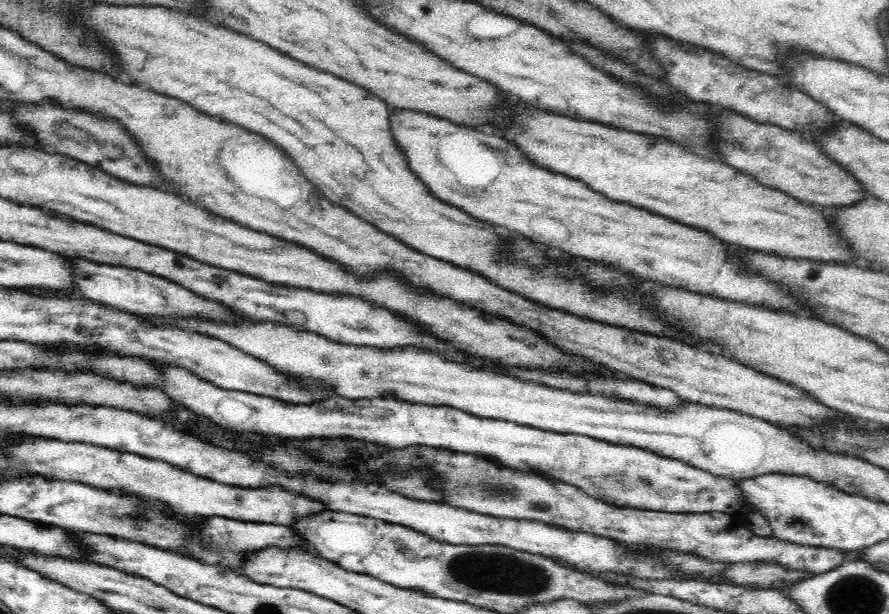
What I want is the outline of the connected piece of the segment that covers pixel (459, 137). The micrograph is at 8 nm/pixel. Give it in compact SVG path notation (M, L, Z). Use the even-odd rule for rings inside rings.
M391 108L388 114L388 125L394 143L398 145L398 149L402 151L410 166L408 169L416 174L416 178L420 178L428 193L450 206L464 210L476 220L482 220L494 226L506 226L508 230L520 233L524 238L542 242L548 247L560 248L572 256L584 256L590 260L612 264L614 268L632 272L642 280L680 286L692 292L710 294L724 300L759 304L764 308L809 316L800 305L796 304L796 299L788 296L786 291L776 288L776 284L768 283L762 276L756 276L756 274L752 276L740 274L738 266L740 262L734 256L728 258L726 244L722 244L714 236L688 228L684 224L676 224L662 216L654 216L640 208L606 200L604 196L600 196L598 192L592 192L590 188L586 188L586 184L580 184L578 180L572 180L554 172L546 172L544 168L540 168L518 150L514 143L498 135L408 109Z

